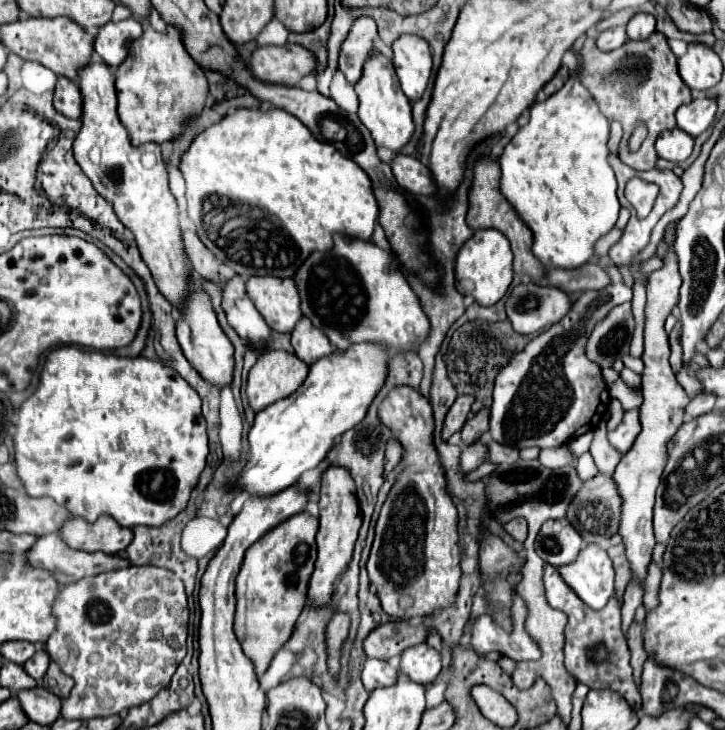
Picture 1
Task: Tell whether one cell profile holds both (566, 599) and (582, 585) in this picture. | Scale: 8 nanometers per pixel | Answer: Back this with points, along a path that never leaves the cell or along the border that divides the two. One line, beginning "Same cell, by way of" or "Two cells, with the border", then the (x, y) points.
Two cells, with the border (558, 568), (563, 581), (591, 609), (604, 609), (605, 605), (608, 605), (608, 602), (614, 596)

